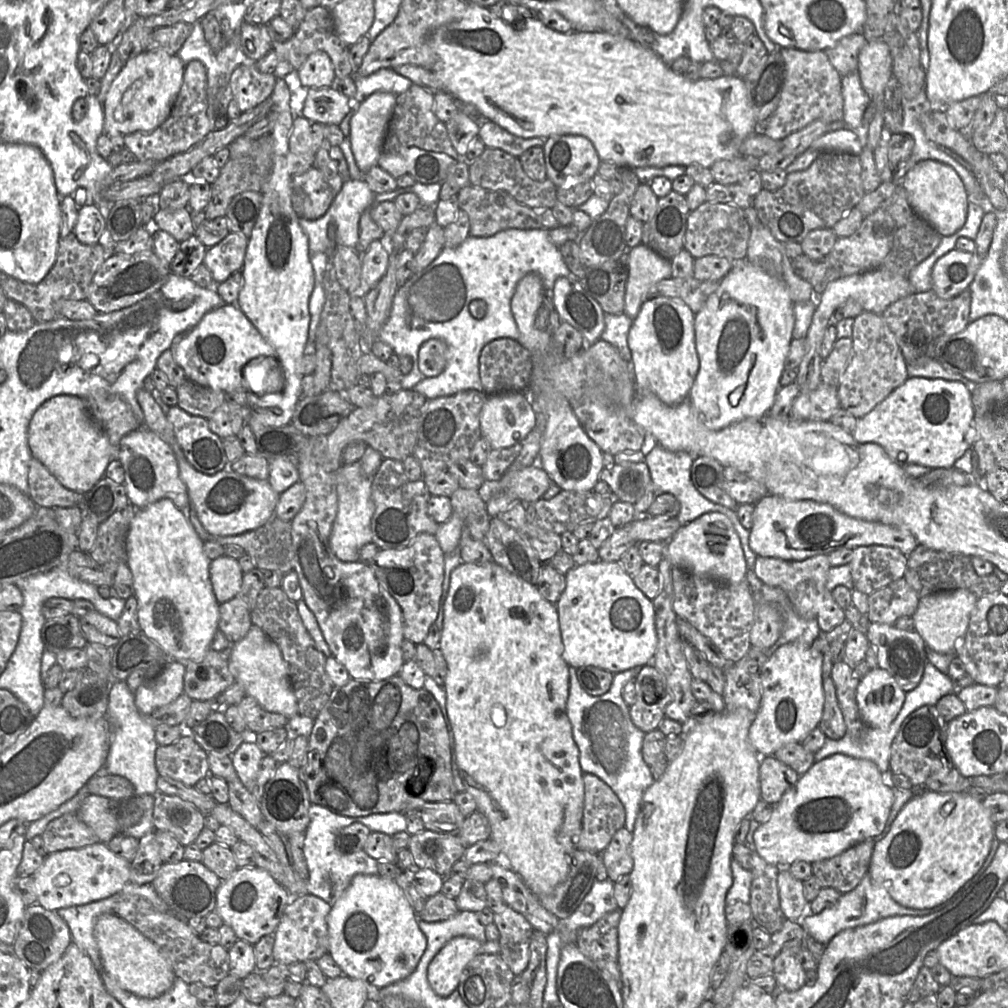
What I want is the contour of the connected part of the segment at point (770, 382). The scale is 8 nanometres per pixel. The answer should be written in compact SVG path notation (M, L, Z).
M746 259L733 261L735 263L731 270L720 280L718 288L708 297L694 319L699 368L688 400L698 422L712 431L768 414L780 388L779 379L785 369L795 324L794 302L787 285Z

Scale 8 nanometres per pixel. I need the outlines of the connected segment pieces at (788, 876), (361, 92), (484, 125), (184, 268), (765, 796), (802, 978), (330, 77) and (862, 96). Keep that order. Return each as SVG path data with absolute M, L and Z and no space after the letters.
M779 867L777 883L781 909L787 919L802 919L808 911L809 902L804 896L803 881L789 872L789 867Z
M382 68L367 77L354 77L354 82L356 95L353 102L359 104L375 92L389 92L398 96L410 89L413 84L391 68Z
M484 120L480 123L478 138L487 148L501 149L519 158L531 147L543 147L548 137L521 138L492 120Z
M195 236L179 242L177 253L170 264L172 273L190 278L197 268L204 263L207 247Z
M774 756L760 758L759 780L761 799L776 805L800 775Z
M780 951L773 958L773 975L781 989L797 991L806 984L806 970L795 955Z
M324 51L310 54L298 70L297 76L307 90L333 87L336 77L332 61Z
M857 71L842 77L842 96L844 122L848 129L863 128L862 117L871 100L861 86Z

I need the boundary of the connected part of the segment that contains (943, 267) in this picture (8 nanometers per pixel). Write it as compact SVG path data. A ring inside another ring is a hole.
M953 249L940 257L932 268L932 290L942 299L951 299L968 289L980 256Z

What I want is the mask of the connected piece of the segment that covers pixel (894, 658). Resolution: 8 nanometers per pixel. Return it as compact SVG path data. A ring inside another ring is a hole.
M870 622L866 630L861 630L865 633L869 642L875 646L878 658L878 667L886 670L898 683L898 685L905 691L909 692L916 688L921 681L926 664L926 644L921 636L914 631L905 631L898 629L895 625L885 623Z

